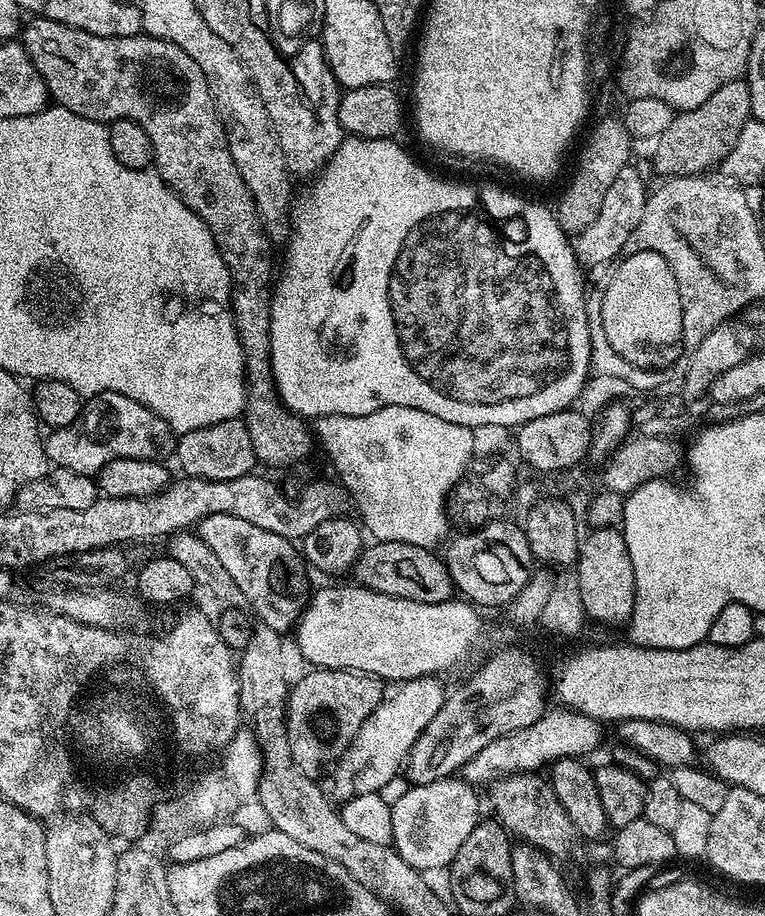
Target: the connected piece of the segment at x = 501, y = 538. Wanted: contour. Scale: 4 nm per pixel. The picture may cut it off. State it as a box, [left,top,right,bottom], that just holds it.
[446,518,534,609]

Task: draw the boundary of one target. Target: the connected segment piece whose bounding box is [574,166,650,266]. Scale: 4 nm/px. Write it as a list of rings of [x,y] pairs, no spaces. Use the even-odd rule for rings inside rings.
[[[635,166],[618,170],[618,178],[614,178],[610,190],[606,190],[606,198],[602,198],[602,210],[598,210],[598,218],[594,218],[594,222],[590,222],[590,226],[586,226],[586,230],[575,237],[576,259],[581,265],[608,264],[624,252],[624,247],[629,247],[632,231],[638,226],[638,222],[642,222],[642,210],[649,195],[649,189],[644,189],[644,180]]]

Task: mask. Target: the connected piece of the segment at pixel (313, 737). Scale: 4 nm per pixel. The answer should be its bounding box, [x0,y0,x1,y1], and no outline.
[286,668,386,778]

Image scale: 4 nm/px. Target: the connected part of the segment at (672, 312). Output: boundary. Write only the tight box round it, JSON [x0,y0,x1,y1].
[606,249,684,371]

